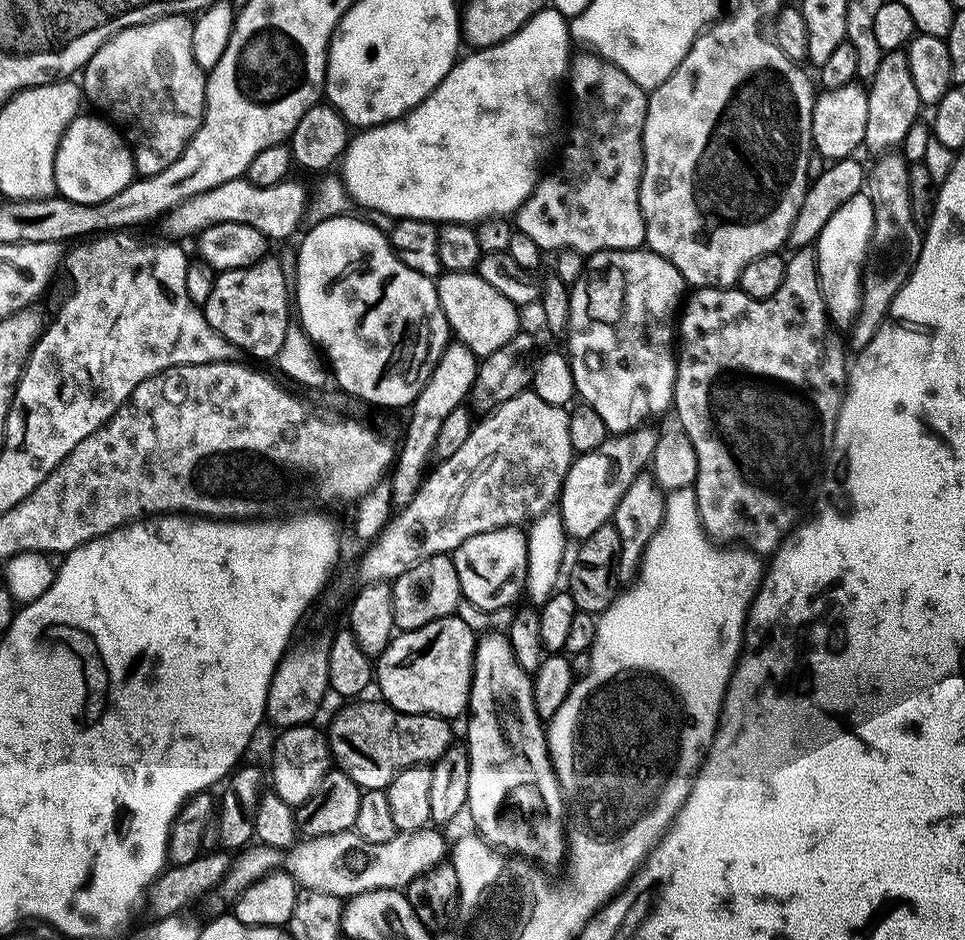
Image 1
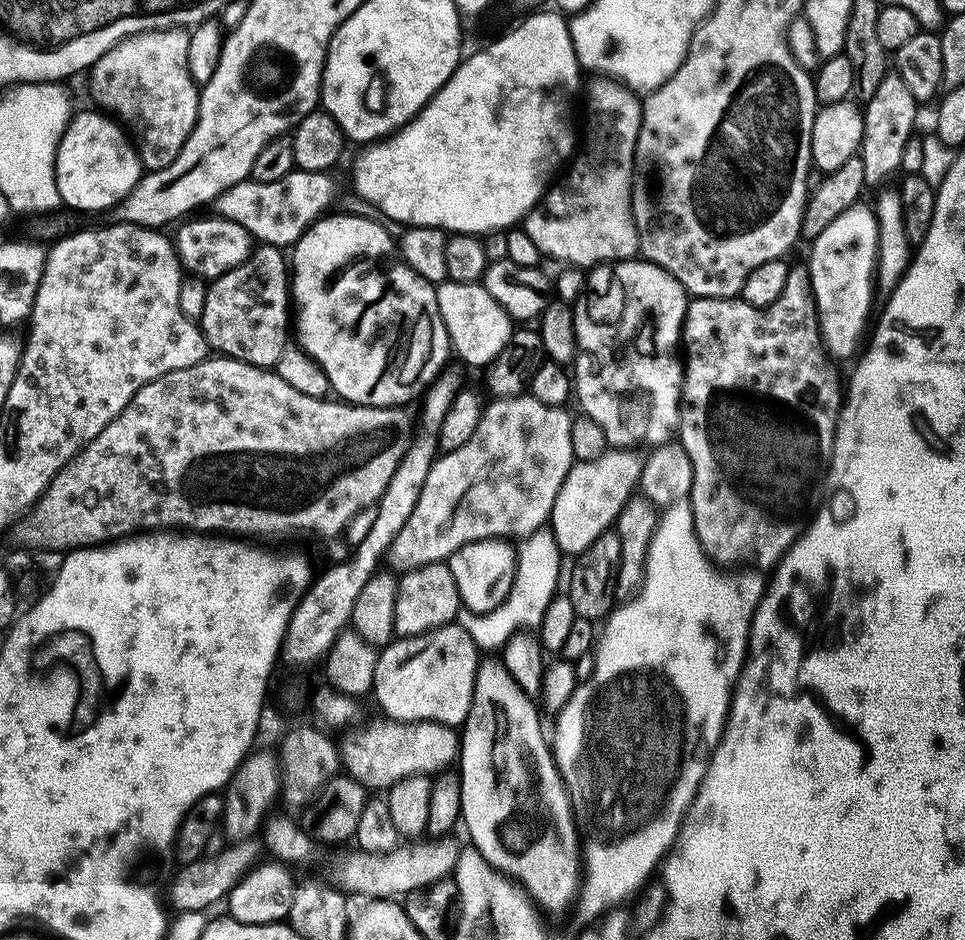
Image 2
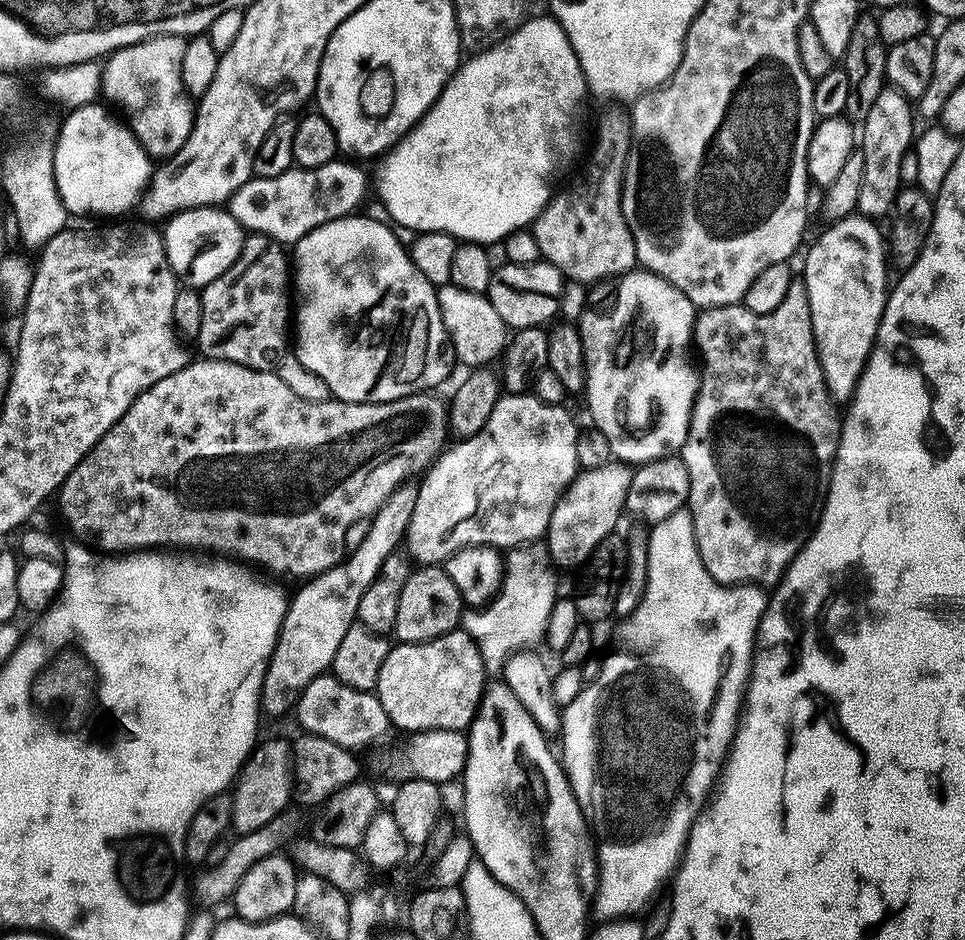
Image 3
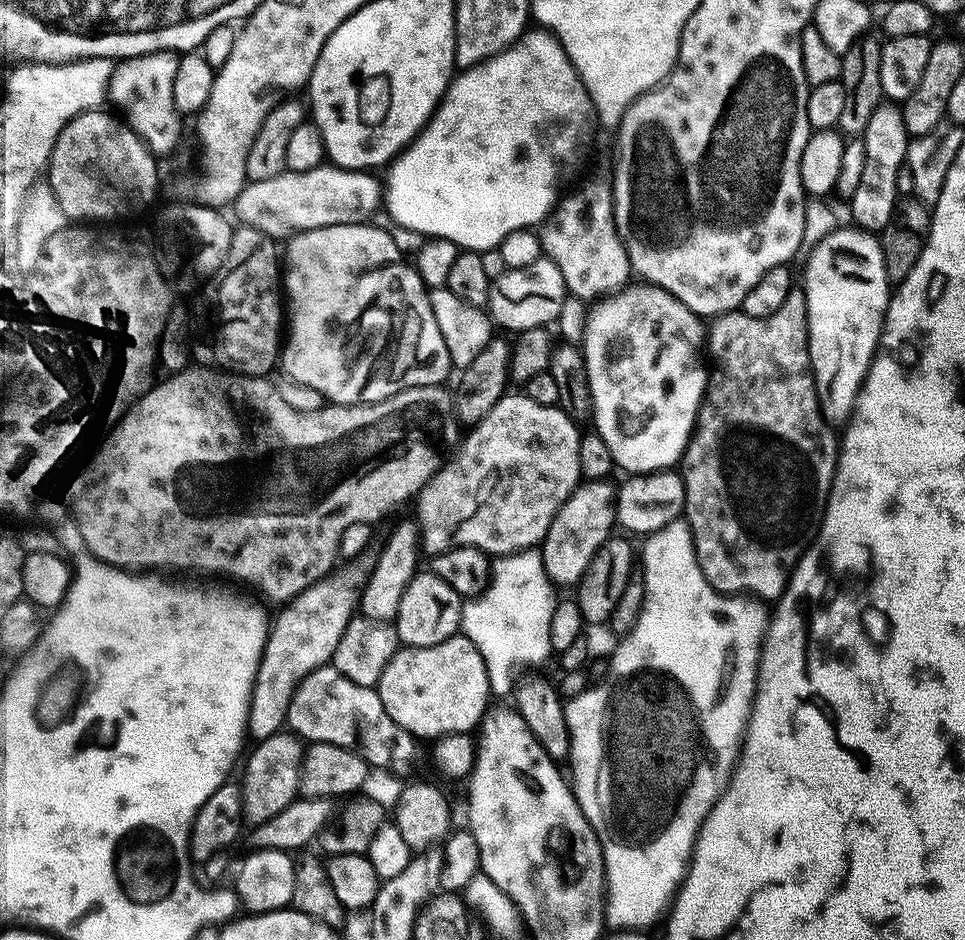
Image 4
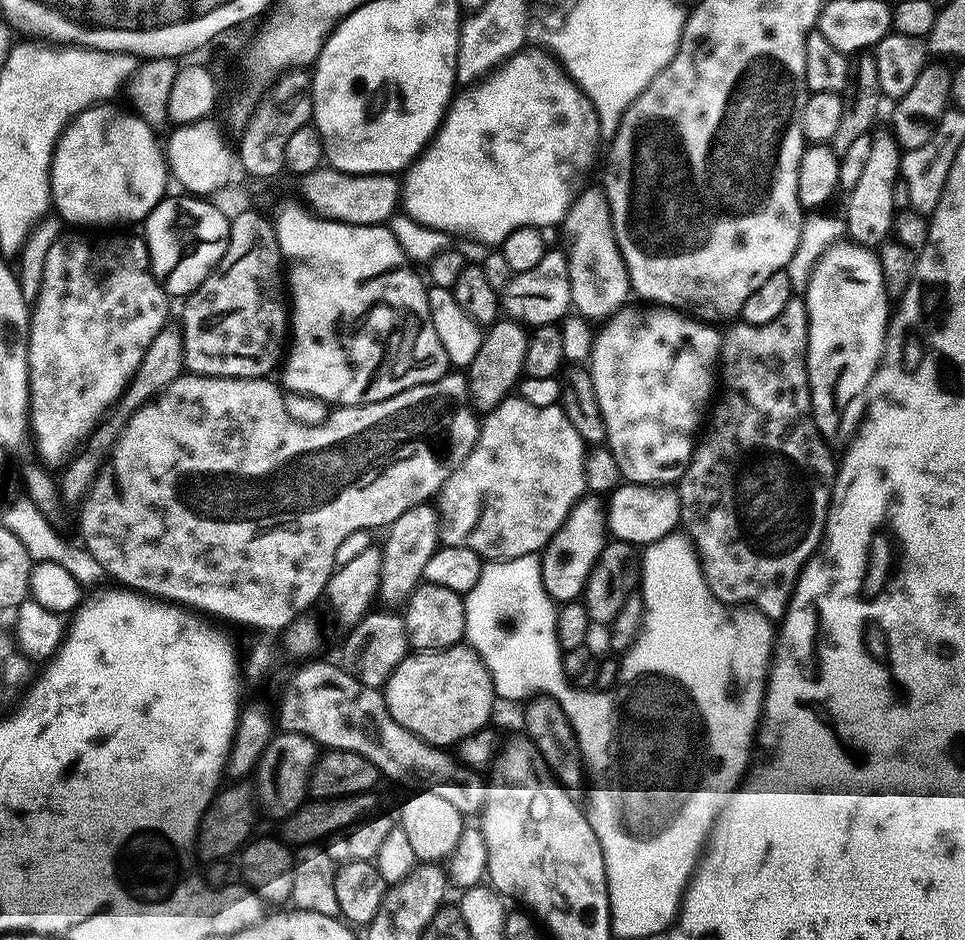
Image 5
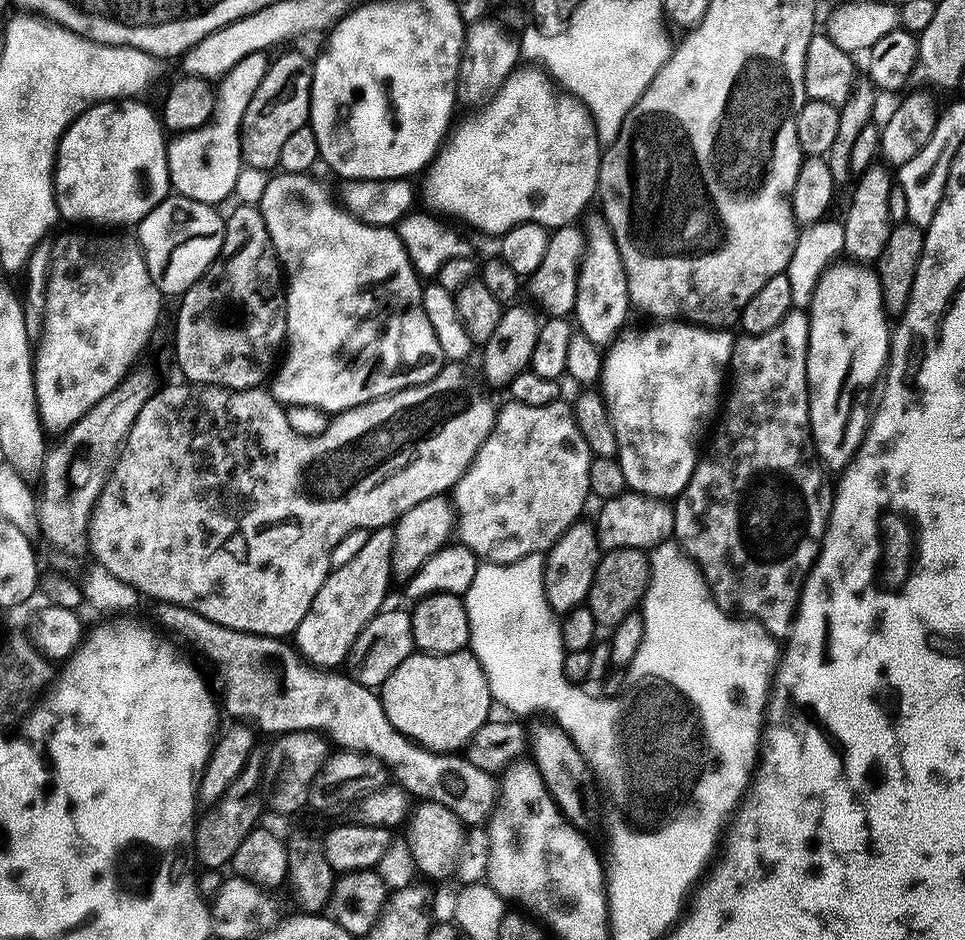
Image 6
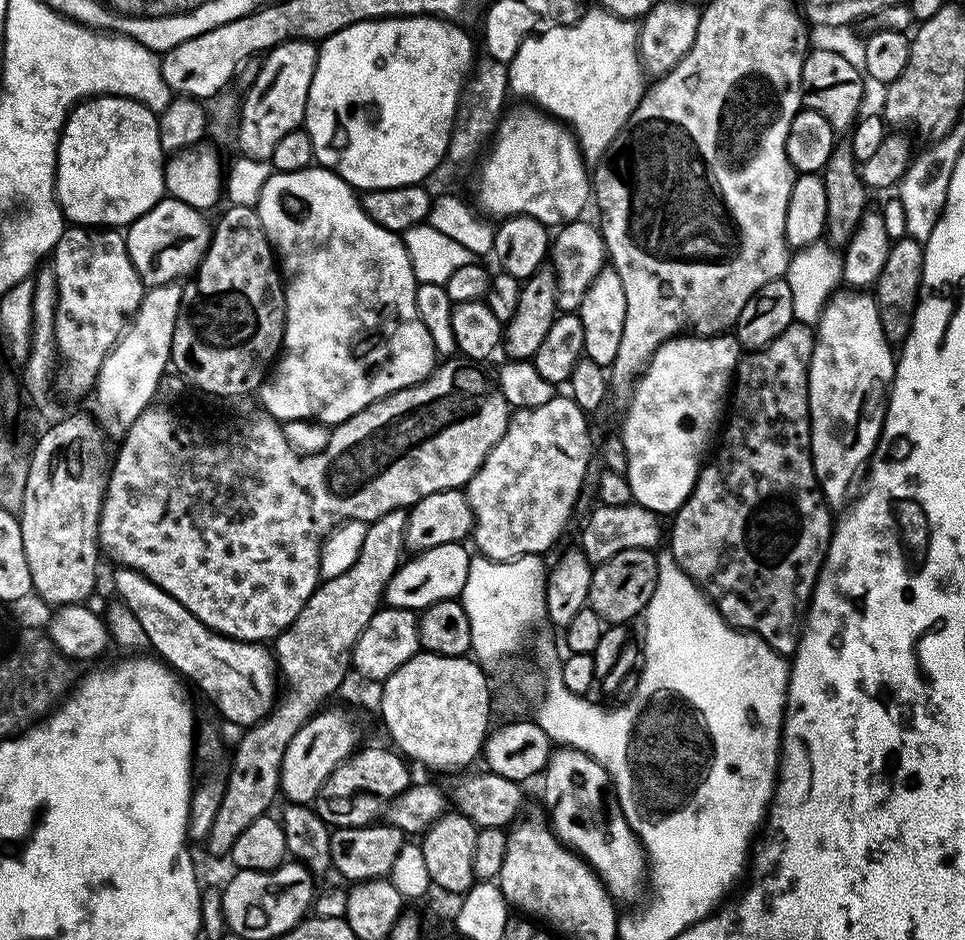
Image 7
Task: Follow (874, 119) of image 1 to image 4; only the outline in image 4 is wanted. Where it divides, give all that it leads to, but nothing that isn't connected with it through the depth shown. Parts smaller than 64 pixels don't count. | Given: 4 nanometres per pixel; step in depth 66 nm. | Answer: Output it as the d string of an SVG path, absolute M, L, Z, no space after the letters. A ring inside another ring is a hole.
M888 102L881 103L874 110L862 139L866 146L866 167L862 169L862 182L858 182L858 190L854 190L850 198L851 223L865 232L879 234L892 223L892 212L898 199L898 170L905 167L910 143L909 134L904 129L901 109Z

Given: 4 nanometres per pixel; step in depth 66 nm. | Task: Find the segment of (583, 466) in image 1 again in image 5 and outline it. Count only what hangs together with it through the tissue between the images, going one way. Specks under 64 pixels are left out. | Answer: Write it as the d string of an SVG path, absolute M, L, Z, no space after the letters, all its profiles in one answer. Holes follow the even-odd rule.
M592 494L577 500L576 505L570 510L566 522L542 549L540 569L542 570L544 592L557 605L576 602L583 597L584 587L590 578L590 570L605 546L606 508L601 501L599 504L596 500L599 499Z

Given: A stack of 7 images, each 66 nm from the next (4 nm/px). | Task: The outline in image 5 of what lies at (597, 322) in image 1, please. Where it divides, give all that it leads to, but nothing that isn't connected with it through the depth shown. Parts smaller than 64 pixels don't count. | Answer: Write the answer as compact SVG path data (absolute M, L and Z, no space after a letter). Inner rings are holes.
M663 306L632 307L621 308L601 327L605 327L601 332L599 329L595 333L590 361L593 388L605 422L607 447L618 458L624 480L629 484L672 486L683 476L685 465L692 459L694 437L701 427L700 419L706 416L703 408L709 407L712 387L718 384L722 332L716 329L719 327L679 310Z

